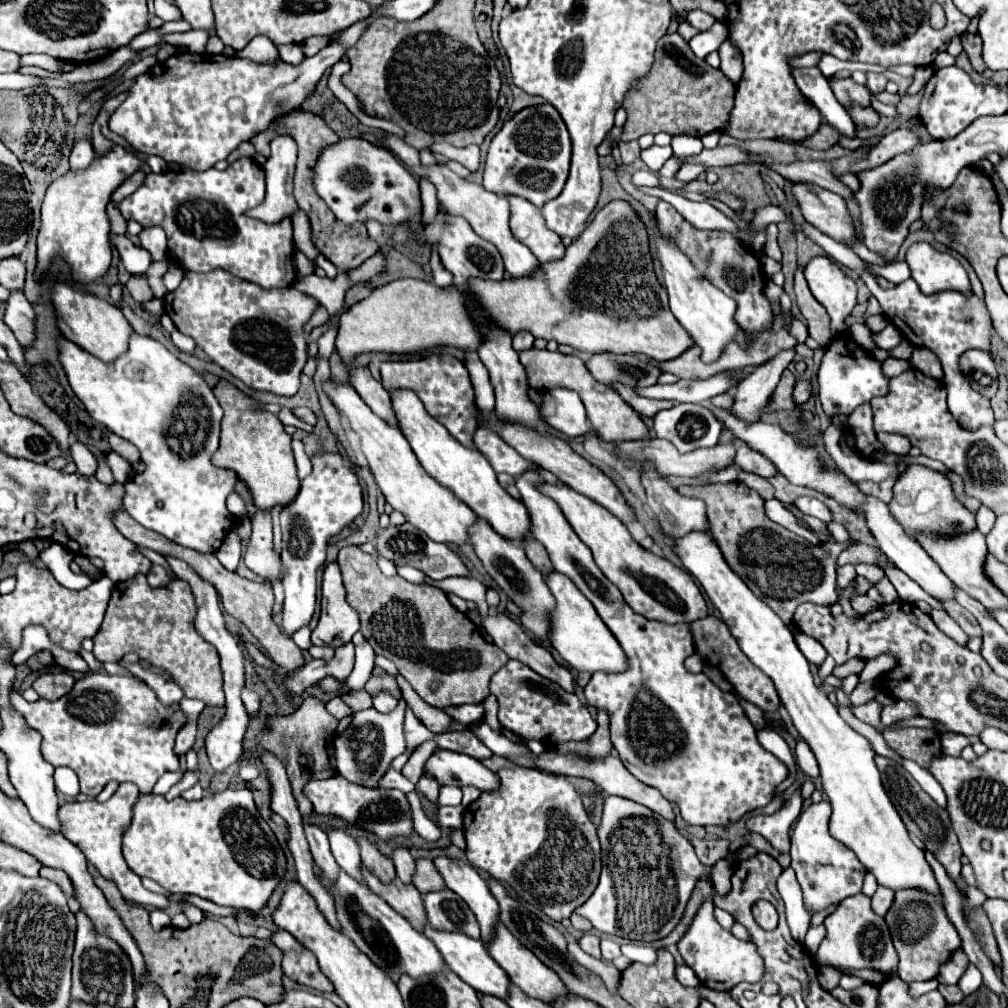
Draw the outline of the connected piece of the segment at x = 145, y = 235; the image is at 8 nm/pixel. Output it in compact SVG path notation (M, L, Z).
M147 227L139 235L141 245L151 254L153 261L163 260L166 258L167 236L162 227Z

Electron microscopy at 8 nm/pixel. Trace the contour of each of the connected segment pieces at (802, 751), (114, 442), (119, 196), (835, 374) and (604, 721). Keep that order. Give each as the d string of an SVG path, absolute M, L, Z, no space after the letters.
M803 739L797 741L797 747L795 747L795 761L797 761L799 769L803 771L803 775L813 777L813 779L819 777L819 765L817 765L817 759L815 759L811 747L809 747Z
M109 435L109 443L111 443L111 447L117 447L117 453L121 455L121 457L125 457L127 461L131 461L131 463L137 463L139 461L139 449L133 445L133 443L129 443L129 441L125 441L125 439L121 439L121 437L117 437L117 435Z
M137 171L133 177L129 177L129 179L113 193L113 201L119 203L119 201L123 201L127 195L131 195L133 191L137 191L137 187L143 183L143 179L145 179L145 173L143 173L143 171Z
M837 337L825 349L823 363L819 369L819 399L827 417L849 415L859 405L871 401L877 395L885 395L889 391L889 379L881 371L881 363L871 359L867 351L863 351L849 337Z
M603 709L597 713L597 725L599 725L597 731L587 741L563 743L563 745L559 745L559 751L561 753L577 751L577 753L583 753L583 755L589 755L589 757L609 755L613 745L611 745L611 739L609 739L609 717L607 717L607 713L603 713Z

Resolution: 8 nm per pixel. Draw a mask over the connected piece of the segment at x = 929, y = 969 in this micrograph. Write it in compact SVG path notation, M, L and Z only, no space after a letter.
M901 889L895 891L895 901L885 915L887 927L891 931L893 945L899 953L897 973L903 981L929 981L937 977L939 965L949 959L949 955L961 947L961 937L957 929L947 919L947 913L931 893L921 889Z

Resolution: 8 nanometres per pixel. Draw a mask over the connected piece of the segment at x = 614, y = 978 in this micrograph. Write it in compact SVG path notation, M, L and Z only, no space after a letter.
M569 943L569 953L571 953L583 967L587 967L587 969L593 971L595 975L599 975L611 993L617 993L619 971L617 971L613 965L607 965L607 963L603 963L601 959L591 957L591 955L585 953L577 943Z

